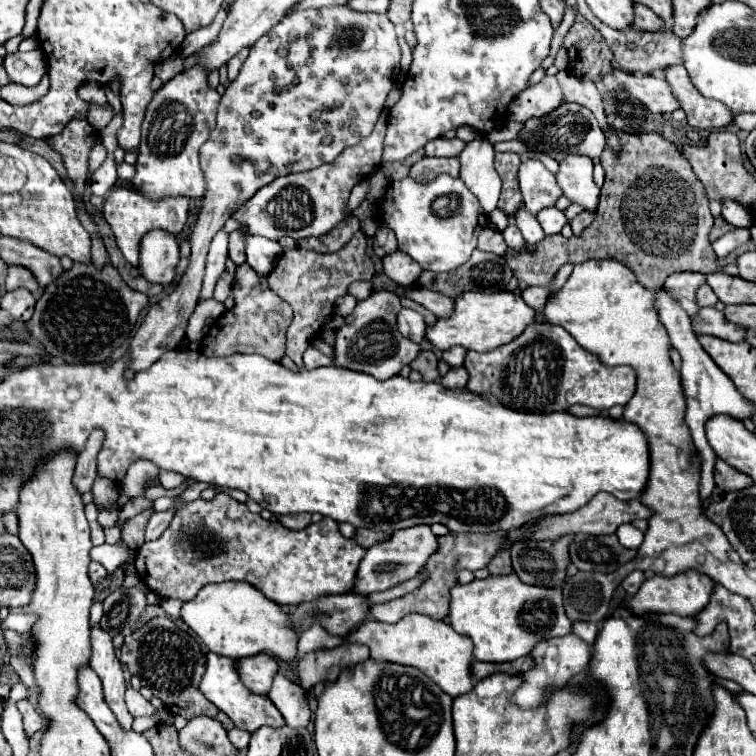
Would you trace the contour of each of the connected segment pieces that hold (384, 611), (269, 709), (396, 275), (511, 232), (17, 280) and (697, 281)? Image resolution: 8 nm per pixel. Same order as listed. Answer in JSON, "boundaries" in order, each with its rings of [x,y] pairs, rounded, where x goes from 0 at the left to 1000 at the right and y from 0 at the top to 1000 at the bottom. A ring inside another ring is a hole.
{"boundaries":[[[[595,702],[593,708],[579,710],[577,731],[571,731],[566,745],[558,750],[558,755],[563,758],[563,766],[558,769],[558,774],[526,792],[495,800],[489,806],[489,813],[505,824],[526,824],[540,811],[558,811],[574,819],[587,819],[593,813],[595,779],[598,774],[606,774],[606,755],[608,753],[619,753],[619,755],[640,753],[646,750],[646,745],[651,742],[656,731],[672,724],[677,724],[677,716],[669,710],[667,702],[656,702],[656,705],[598,705]]],[[[275,864],[272,890],[265,901],[265,914],[270,917],[275,927],[280,927],[288,938],[294,938],[312,956],[312,962],[323,967],[336,970],[347,959],[357,959],[357,962],[376,959],[376,948],[370,948],[370,940],[365,938],[365,933],[360,933],[360,927],[354,927],[354,922],[344,922],[333,917],[328,909],[323,909],[323,903],[317,901],[317,890],[315,890],[315,872],[302,872],[286,864]]],[[[529,332],[513,335],[513,340],[505,340],[505,353],[508,353],[508,361],[532,380],[542,380],[558,361],[556,351],[550,351],[550,345],[545,345],[545,340],[540,340],[537,335],[529,335]]],[[[675,295],[667,306],[664,306],[664,311],[667,311],[667,316],[669,316],[669,324],[677,329],[677,332],[688,332],[696,321],[693,321],[693,316],[690,316],[690,311],[688,311],[688,303],[680,298],[680,295]]],[[[16,351],[11,356],[11,366],[8,366],[8,385],[19,385],[24,380],[34,380],[40,382],[45,390],[53,385],[53,377],[48,372],[48,366],[42,366],[42,361],[26,351]]],[[[889,361],[881,369],[878,382],[894,388],[910,417],[921,417],[926,411],[926,403],[921,403],[921,382],[929,374],[934,374],[934,364],[929,361]]]]}

